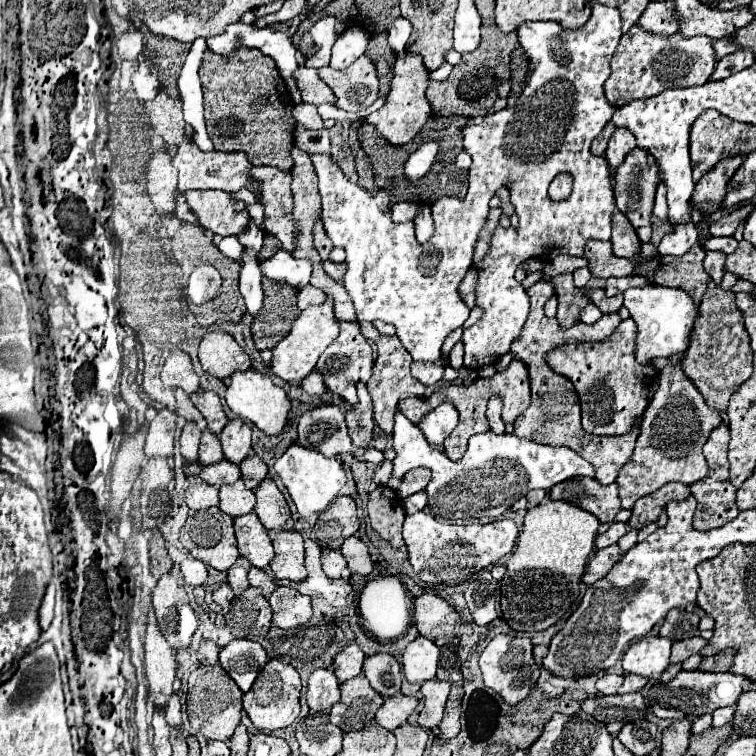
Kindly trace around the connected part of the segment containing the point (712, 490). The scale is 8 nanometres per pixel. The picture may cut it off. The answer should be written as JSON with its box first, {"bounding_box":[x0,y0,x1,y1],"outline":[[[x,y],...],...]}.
{"bounding_box":[691,424,739,530],"outline":[[[725,424],[717,426],[707,444],[705,444],[705,458],[707,458],[707,464],[709,464],[709,472],[703,480],[695,482],[691,488],[691,494],[697,498],[697,512],[695,512],[695,518],[693,518],[693,526],[699,528],[699,530],[713,530],[717,526],[723,526],[731,520],[737,518],[739,514],[739,508],[737,508],[737,500],[735,500],[735,494],[737,494],[737,488],[729,482],[729,462],[727,462],[727,442],[729,442],[729,428]]]}

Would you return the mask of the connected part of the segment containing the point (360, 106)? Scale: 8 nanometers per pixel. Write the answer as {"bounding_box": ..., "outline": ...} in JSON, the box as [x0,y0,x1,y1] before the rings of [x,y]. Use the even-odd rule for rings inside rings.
{"bounding_box":[317,54,379,112],"outline":[[[363,54],[361,58],[357,58],[349,68],[345,70],[337,70],[331,66],[325,66],[321,70],[317,70],[317,74],[321,76],[321,80],[335,92],[337,96],[337,106],[345,112],[361,112],[365,108],[369,108],[377,98],[379,98],[379,78],[377,78],[377,68],[375,62]]]}

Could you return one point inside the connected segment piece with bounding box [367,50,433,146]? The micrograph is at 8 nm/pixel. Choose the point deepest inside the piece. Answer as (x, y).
(399, 120)

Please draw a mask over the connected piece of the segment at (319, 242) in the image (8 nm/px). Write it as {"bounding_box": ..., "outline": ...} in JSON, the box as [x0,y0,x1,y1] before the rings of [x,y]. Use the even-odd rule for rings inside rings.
{"bounding_box":[313,222,333,260],"outline":[[[317,222],[317,224],[315,224],[315,228],[313,228],[313,242],[315,242],[317,252],[319,252],[319,254],[321,254],[321,258],[325,260],[325,258],[329,256],[331,248],[333,248],[333,244],[331,244],[329,236],[325,236],[325,230],[323,230],[323,224],[321,224],[321,222]]]}

